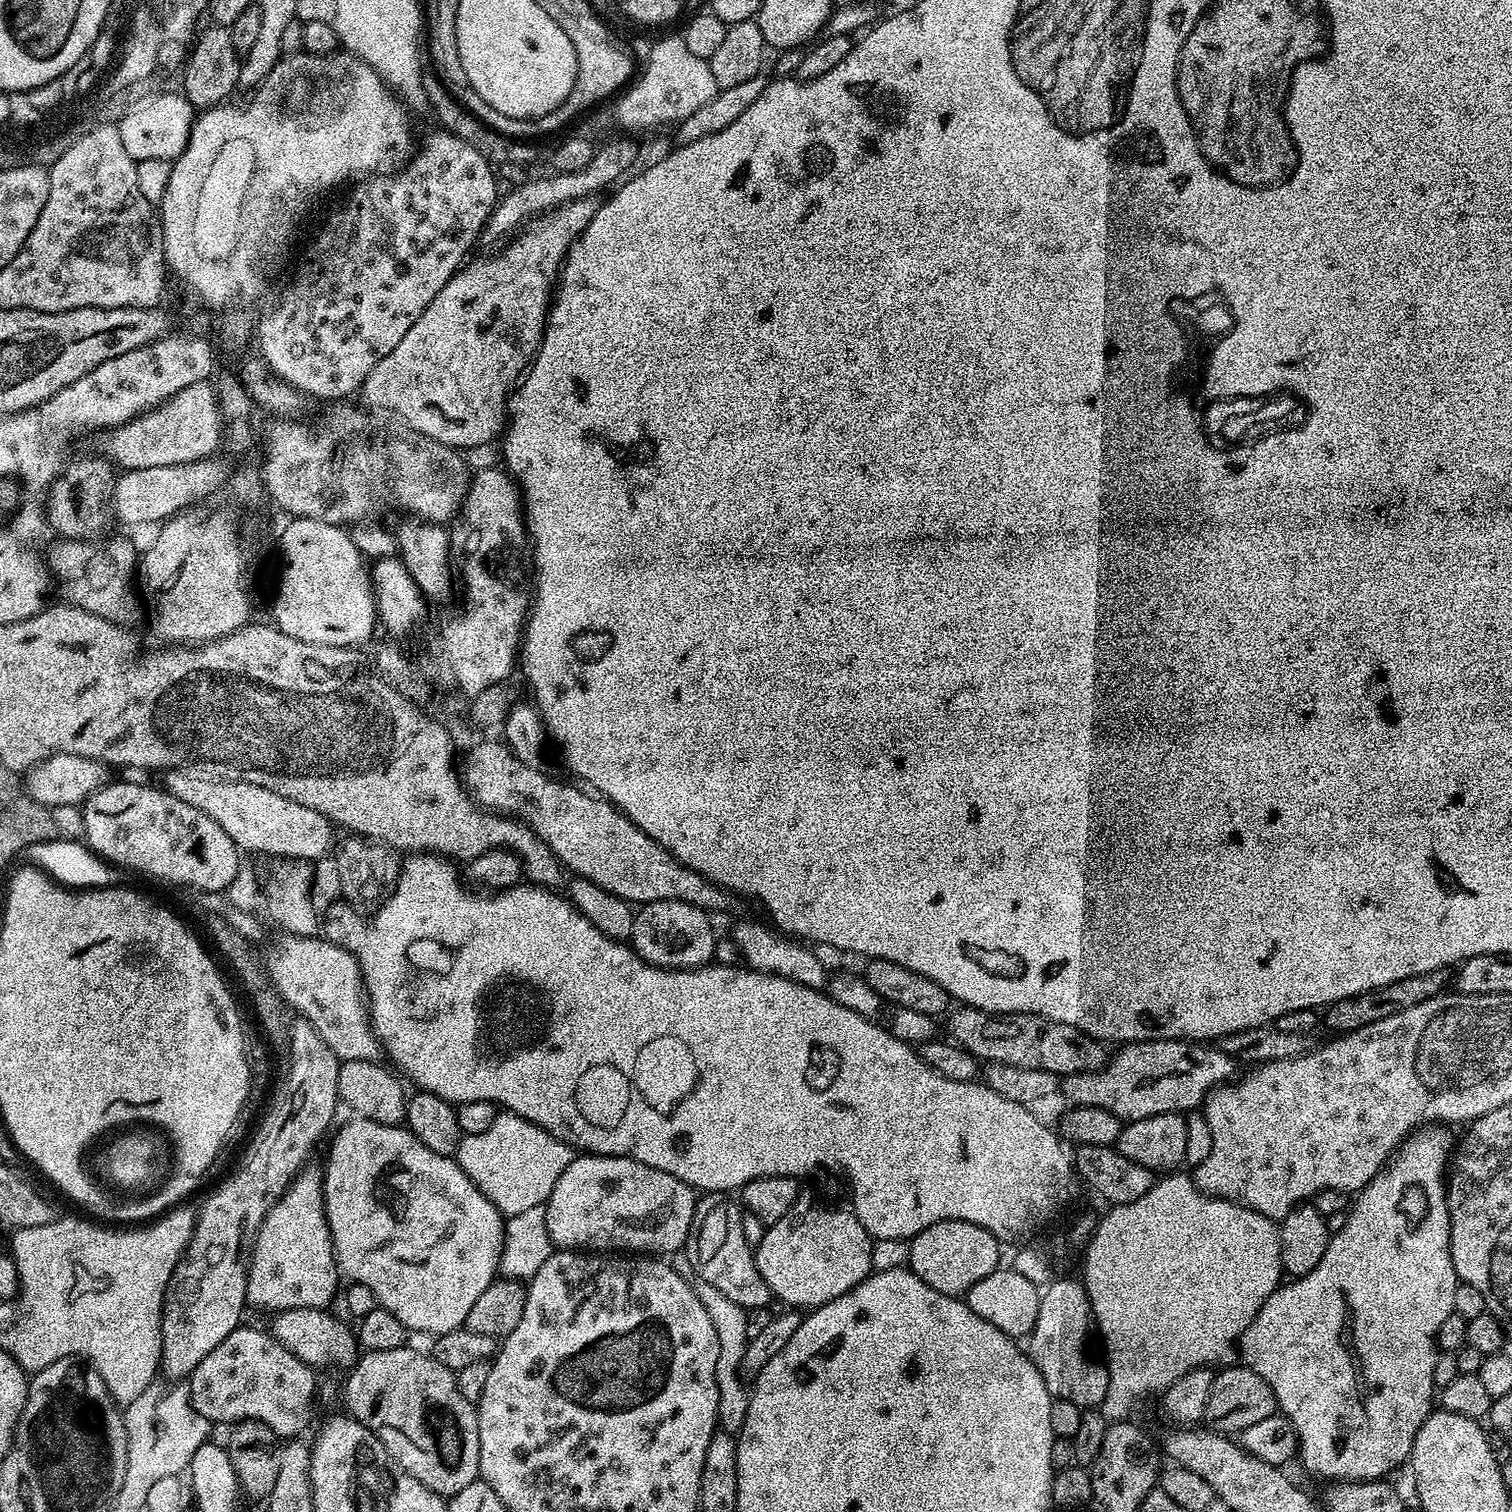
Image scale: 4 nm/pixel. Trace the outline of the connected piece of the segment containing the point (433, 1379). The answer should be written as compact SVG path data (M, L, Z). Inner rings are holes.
M405 1346L398 1350L364 1352L352 1365L347 1376L348 1381L344 1384L344 1400L348 1403L347 1411L355 1420L367 1426L380 1439L382 1446L386 1446L390 1458L394 1458L394 1462L398 1462L398 1466L402 1466L402 1470L406 1470L411 1476L418 1478L418 1482L422 1482L422 1486L434 1490L442 1497L450 1498L454 1494L458 1494L458 1490L466 1490L466 1486L470 1486L478 1479L480 1475L480 1439L478 1438L476 1405L470 1403L466 1398L462 1398L462 1390L458 1390L456 1373L439 1364L427 1351L415 1352L412 1346Z

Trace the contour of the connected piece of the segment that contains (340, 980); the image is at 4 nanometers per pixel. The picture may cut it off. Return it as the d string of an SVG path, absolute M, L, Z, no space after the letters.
M284 934L281 937L268 956L268 964L266 960L266 971L273 986L282 994L282 998L287 1002L289 1008L297 1017L308 1020L310 1026L314 1026L314 1030L318 1030L318 1034L322 1034L322 1042L326 1042L326 1046L330 1046L330 1050L334 1050L334 1054L340 1061L379 1061L382 1056L382 1044L372 1030L366 1007L366 996L362 991L360 967L355 956L319 935L290 936Z

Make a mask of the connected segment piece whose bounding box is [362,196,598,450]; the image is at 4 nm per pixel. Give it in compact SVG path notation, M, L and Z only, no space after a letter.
M587 196L581 200L571 200L562 206L551 208L548 212L543 212L541 216L533 216L519 232L515 233L503 245L505 248L501 252L496 252L493 256L484 256L481 260L469 259L459 272L453 274L450 282L446 282L446 286L442 286L442 290L438 290L438 294L434 294L434 302L430 302L430 306L426 306L426 310L422 310L422 318L418 318L418 322L414 322L414 326L410 326L410 330L406 330L402 342L398 342L398 346L394 346L394 350L390 350L390 354L386 354L386 358L382 358L378 362L378 366L374 366L374 370L370 370L362 389L362 397L364 396L365 400L363 403L369 409L379 410L403 420L414 430L418 430L418 434L426 434L430 438L434 438L434 442L442 442L447 448L457 450L480 448L483 444L490 443L495 436L497 439L506 427L506 413L510 408L510 397L540 348L544 337L544 326L548 322L548 309L554 299L554 285L557 283L563 262L568 257L568 251L571 250L572 245L576 243L576 239L582 234L582 230L586 230L586 226L590 226L590 218L594 218L597 207L597 201L593 197Z

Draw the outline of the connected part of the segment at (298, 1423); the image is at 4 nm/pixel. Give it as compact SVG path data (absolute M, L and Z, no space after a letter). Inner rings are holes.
M241 1326L222 1338L187 1377L188 1393L194 1410L213 1425L257 1420L270 1426L277 1438L296 1438L312 1420L317 1373L302 1358L294 1358L275 1336L264 1332Z

